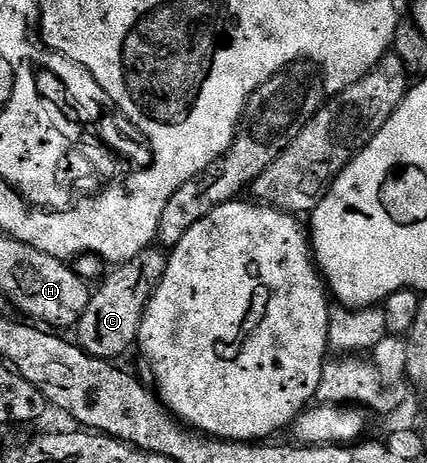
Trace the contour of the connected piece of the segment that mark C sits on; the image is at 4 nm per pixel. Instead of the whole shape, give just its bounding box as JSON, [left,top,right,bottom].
[74,245,168,361]

